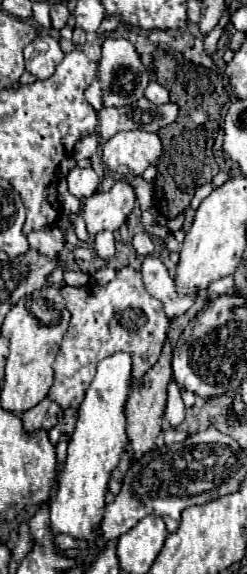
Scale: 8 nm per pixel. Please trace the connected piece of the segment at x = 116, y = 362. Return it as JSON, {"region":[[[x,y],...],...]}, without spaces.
{"region":[[[119,351],[97,363],[97,373],[79,405],[75,431],[69,441],[65,469],[59,473],[55,499],[49,507],[53,533],[67,533],[87,541],[95,539],[95,527],[105,507],[109,473],[117,467],[119,455],[127,441],[125,403],[133,385],[133,353]]]}

